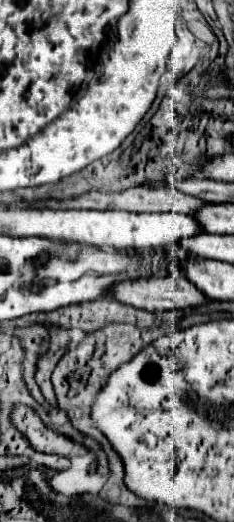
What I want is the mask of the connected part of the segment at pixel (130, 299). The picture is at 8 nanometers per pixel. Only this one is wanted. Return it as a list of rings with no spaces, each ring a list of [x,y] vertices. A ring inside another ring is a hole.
[[[183,275],[119,283],[113,289],[113,299],[147,311],[177,311],[187,307],[201,307],[211,301]]]

